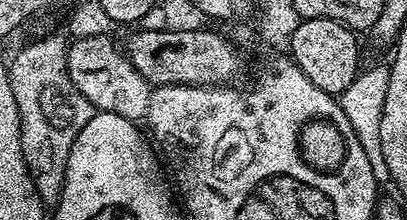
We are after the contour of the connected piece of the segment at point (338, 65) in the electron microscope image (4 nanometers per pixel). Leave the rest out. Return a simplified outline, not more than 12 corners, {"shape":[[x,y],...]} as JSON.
{"shape":[[306,18],[287,50],[303,76],[340,96],[359,78],[358,35]]}

